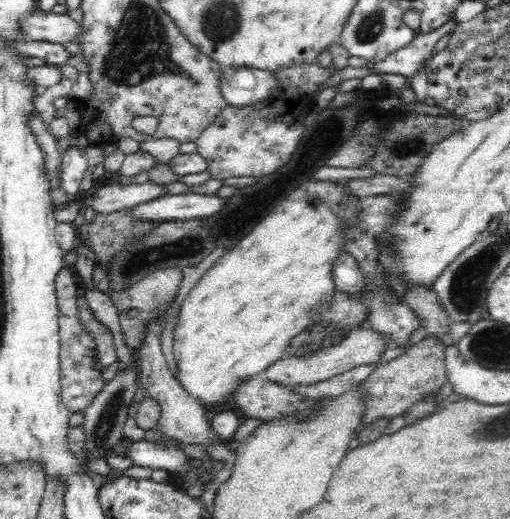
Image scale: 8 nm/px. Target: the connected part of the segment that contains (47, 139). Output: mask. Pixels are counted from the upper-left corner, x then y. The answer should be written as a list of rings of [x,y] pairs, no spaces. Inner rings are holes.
[[[34,111],[30,116],[26,116],[24,125],[30,129],[32,137],[36,139],[36,143],[38,143],[38,147],[40,147],[40,151],[42,151],[44,156],[45,172],[51,185],[53,204],[58,207],[59,205],[64,205],[74,200],[75,198],[72,196],[65,196],[65,194],[59,190],[61,178],[61,151],[58,148],[57,140],[54,135],[51,135],[40,113]]]

